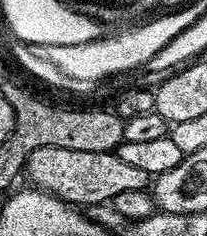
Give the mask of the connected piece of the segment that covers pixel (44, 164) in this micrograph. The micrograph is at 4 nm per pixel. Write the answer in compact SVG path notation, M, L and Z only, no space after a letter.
M42 146L35 149L24 163L25 175L40 191L49 192L71 206L86 207L91 204L112 202L118 193L126 190L146 190L151 177L140 168L126 164L118 152L86 152L79 149L62 149L56 146Z

